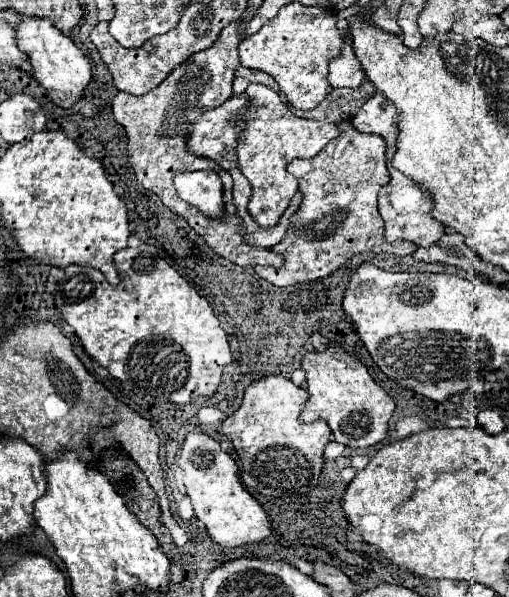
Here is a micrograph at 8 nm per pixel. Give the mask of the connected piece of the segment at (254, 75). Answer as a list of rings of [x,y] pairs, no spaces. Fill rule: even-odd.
[[[240,67],[236,71],[236,77],[234,77],[234,95],[244,93],[250,83],[266,83],[266,87],[280,93],[280,87],[278,87],[278,83],[274,81],[272,75],[268,75],[264,71],[254,71],[254,69],[248,69],[248,67]]]

